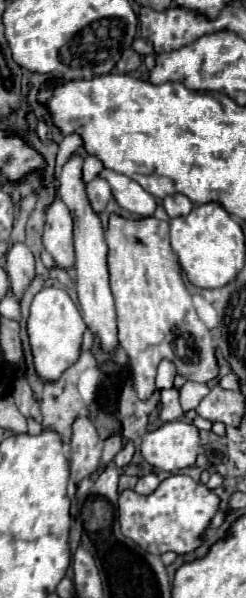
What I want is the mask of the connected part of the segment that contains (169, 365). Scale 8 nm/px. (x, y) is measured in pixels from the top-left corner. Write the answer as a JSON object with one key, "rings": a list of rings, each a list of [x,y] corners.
{"rings":[[[164,359],[160,365],[158,365],[158,375],[156,375],[156,389],[162,391],[162,389],[170,389],[172,383],[174,383],[174,377],[176,377],[176,367],[172,361]]]}

